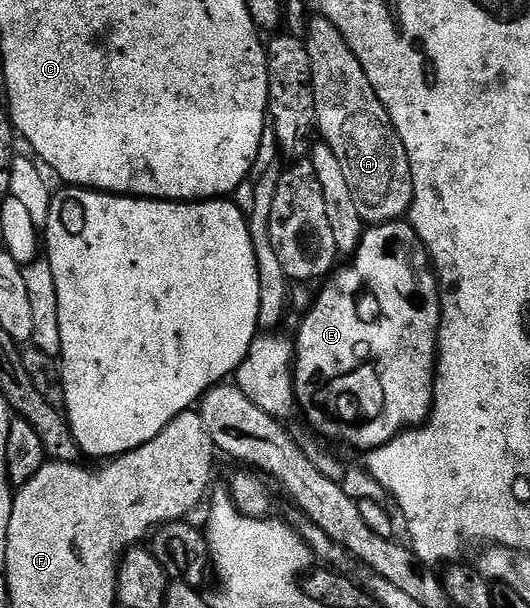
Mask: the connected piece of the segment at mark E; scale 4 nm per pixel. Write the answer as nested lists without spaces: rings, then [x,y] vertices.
[[[397,220],[395,222],[382,222],[372,224],[363,231],[363,236],[359,247],[354,253],[352,266],[341,265],[321,285],[324,286],[315,295],[312,306],[303,315],[304,318],[300,322],[300,331],[294,334],[294,376],[297,381],[305,380],[305,382],[313,382],[320,377],[331,380],[332,386],[336,386],[336,390],[340,390],[340,394],[348,394],[348,389],[352,389],[352,394],[360,394],[360,390],[364,390],[364,382],[370,380],[368,375],[371,365],[382,365],[382,373],[384,374],[384,382],[388,382],[388,386],[384,386],[384,390],[388,390],[388,398],[384,398],[384,394],[380,394],[380,390],[376,390],[376,386],[372,386],[372,400],[369,400],[368,394],[360,394],[360,406],[368,406],[369,410],[373,410],[376,418],[380,418],[381,412],[387,411],[387,406],[392,406],[392,410],[397,410],[398,418],[404,421],[412,421],[409,423],[419,424],[427,419],[434,405],[434,383],[438,373],[438,343],[440,341],[440,319],[442,317],[442,287],[437,271],[434,269],[434,261],[429,253],[424,241],[420,239],[418,232],[412,227],[412,223],[407,220]]]

